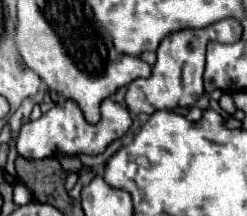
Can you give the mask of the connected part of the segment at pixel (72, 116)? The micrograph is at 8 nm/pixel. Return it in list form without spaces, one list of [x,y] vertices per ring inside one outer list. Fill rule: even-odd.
[[[111,97],[101,103],[101,121],[95,125],[85,121],[85,117],[81,115],[81,109],[75,101],[65,99],[65,101],[59,101],[53,109],[49,109],[37,121],[29,121],[27,125],[23,125],[23,129],[17,137],[17,151],[25,159],[79,155],[79,153],[95,155],[95,153],[103,153],[111,141],[123,137],[127,133],[127,129],[131,127],[131,123],[133,121],[131,121],[131,113],[127,111],[127,107],[119,105]]]

